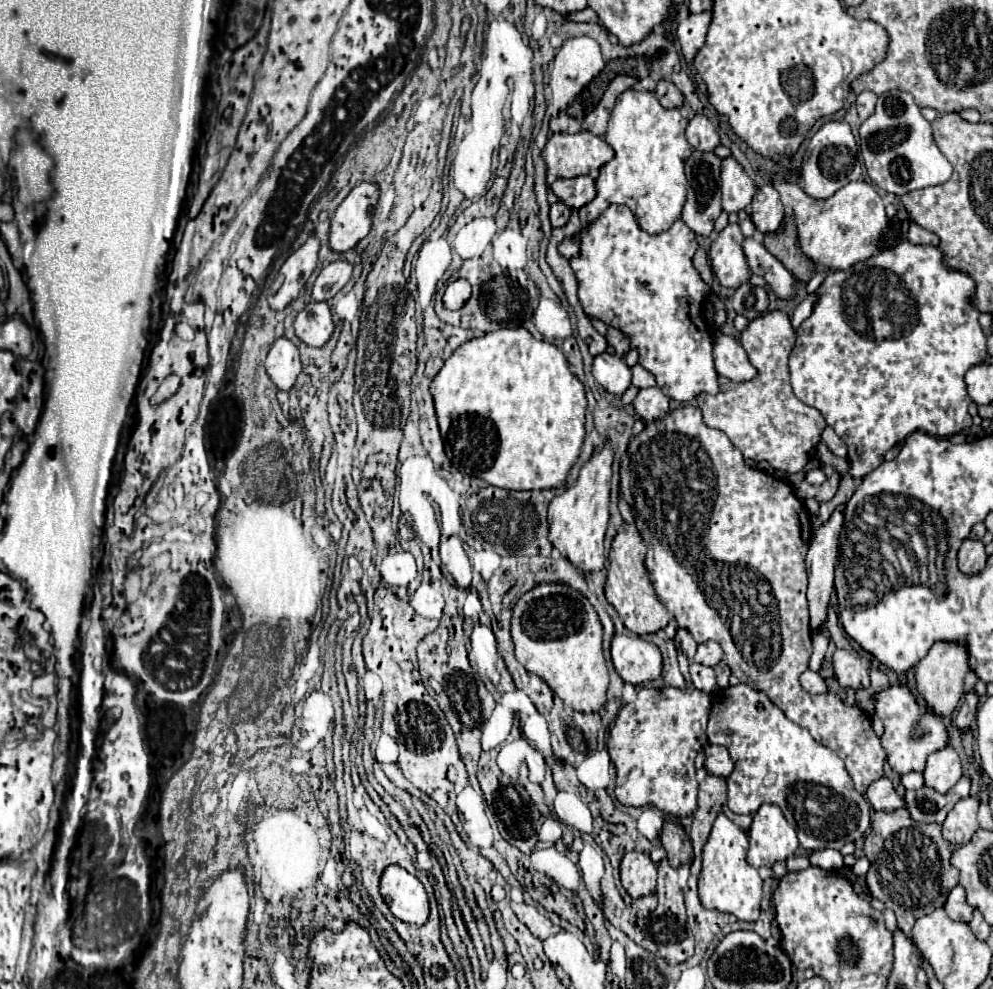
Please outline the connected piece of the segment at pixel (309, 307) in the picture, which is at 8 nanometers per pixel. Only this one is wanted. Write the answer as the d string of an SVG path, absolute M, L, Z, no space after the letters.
M327 301L307 303L305 309L299 311L295 319L295 333L303 343L311 347L325 345L333 333L333 319L331 319L329 303Z

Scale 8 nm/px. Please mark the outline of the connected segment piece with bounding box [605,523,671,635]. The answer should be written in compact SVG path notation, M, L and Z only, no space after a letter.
M625 523L623 529L615 535L613 545L611 545L611 553L609 553L611 569L609 569L609 579L605 585L605 595L607 595L607 601L621 615L623 625L635 635L657 633L671 619L667 607L655 595L653 583L645 569L645 553L647 553L647 547L645 547L635 523Z

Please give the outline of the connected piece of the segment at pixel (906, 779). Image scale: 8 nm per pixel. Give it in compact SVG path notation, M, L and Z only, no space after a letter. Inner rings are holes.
M907 773L901 777L901 785L905 789L921 789L923 787L923 775L921 773Z

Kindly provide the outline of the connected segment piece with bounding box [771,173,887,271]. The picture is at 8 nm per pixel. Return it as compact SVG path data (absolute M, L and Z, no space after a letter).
M771 173L771 185L779 191L783 205L791 205L795 211L795 223L799 233L801 251L817 265L835 271L849 269L851 265L869 259L876 254L877 243L887 225L887 215L879 193L865 181L851 181L829 199L809 197L799 183Z

